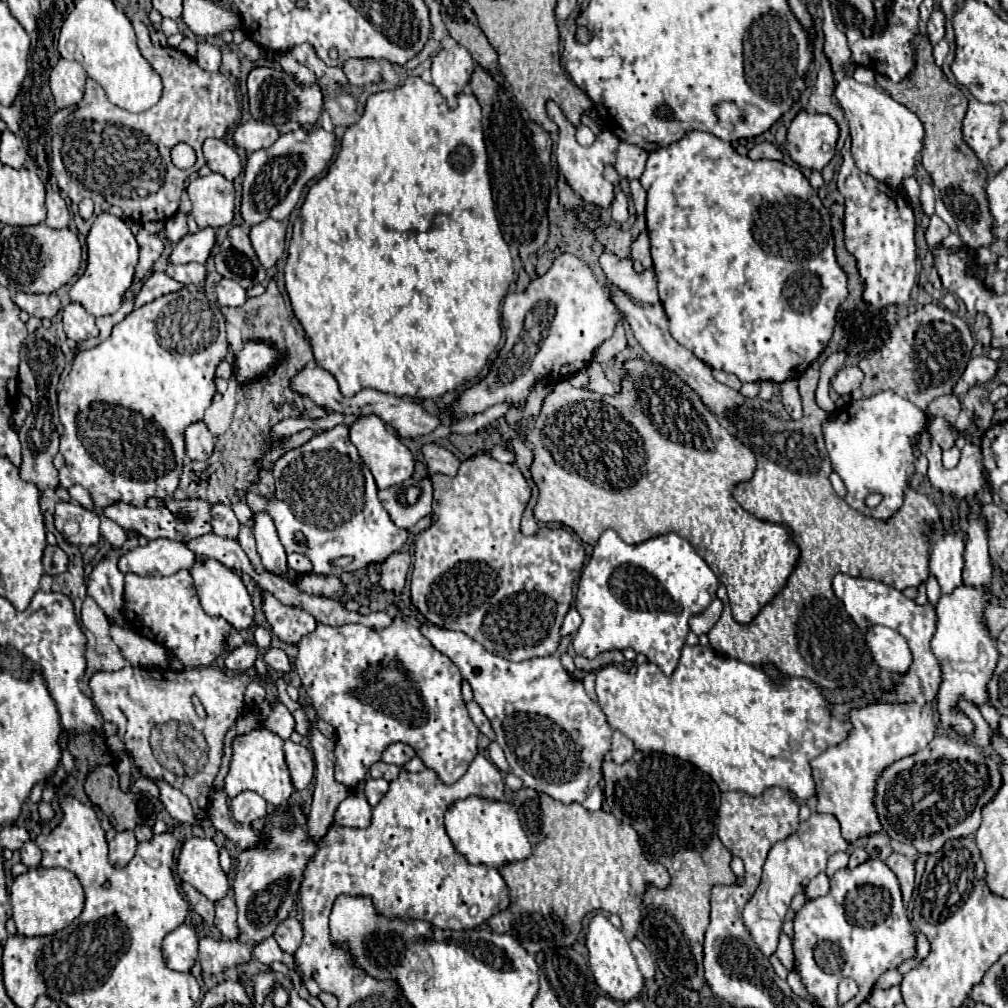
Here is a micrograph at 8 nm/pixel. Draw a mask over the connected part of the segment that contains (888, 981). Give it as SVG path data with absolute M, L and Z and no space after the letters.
M888 970L876 980L876 986L878 988L890 988L890 986L898 986L900 982L902 982L902 974L898 970Z

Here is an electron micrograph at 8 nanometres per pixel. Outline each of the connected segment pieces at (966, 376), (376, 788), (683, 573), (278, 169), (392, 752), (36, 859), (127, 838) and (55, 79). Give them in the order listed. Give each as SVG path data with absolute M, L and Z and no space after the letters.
M981 355L972 357L970 362L968 362L968 366L972 366L972 368L966 368L964 374L960 376L958 384L954 386L954 394L958 394L958 396L966 394L972 386L990 382L990 380L996 376L998 362L985 355Z
M368 778L364 782L364 796L370 806L376 806L386 792L388 792L388 782L384 778Z
M606 530L596 542L590 562L584 566L578 582L576 610L582 616L582 624L574 636L574 650L580 656L594 658L606 650L634 648L670 676L690 632L688 620L710 606L718 584L720 582L710 566L696 554L692 544L678 534L662 534L640 544L626 544L614 530Z
M322 128L314 132L294 130L282 134L270 148L252 152L246 160L244 180L242 180L242 204L240 214L248 226L256 226L266 218L284 220L290 216L294 206L298 204L304 186L308 180L318 176L334 154L334 132L326 132Z
M394 742L390 744L384 752L382 752L382 762L386 764L396 764L396 766L402 766L404 762L408 762L410 758L414 758L416 752L404 744L404 742Z
M28 840L28 842L22 846L20 856L22 856L22 862L24 862L28 868L36 868L36 866L40 864L40 860L42 860L42 852L40 852L40 848L36 846L34 840Z
M132 832L116 834L114 840L108 842L110 864L114 864L114 868L124 868L132 860L132 856L136 852L136 846L138 846L138 842L136 842Z
M60 58L50 72L50 90L58 108L76 106L84 96L86 72L74 60Z

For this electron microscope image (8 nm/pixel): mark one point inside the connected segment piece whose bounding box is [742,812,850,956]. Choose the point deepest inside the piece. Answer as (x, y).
(792, 862)

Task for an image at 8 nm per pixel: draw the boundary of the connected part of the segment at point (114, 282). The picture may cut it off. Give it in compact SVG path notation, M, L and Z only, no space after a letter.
M102 212L100 216L96 216L86 236L86 246L88 246L88 266L86 272L72 284L70 300L82 304L84 310L96 318L114 314L122 306L124 292L132 284L134 270L138 264L138 242L122 218L110 212Z

